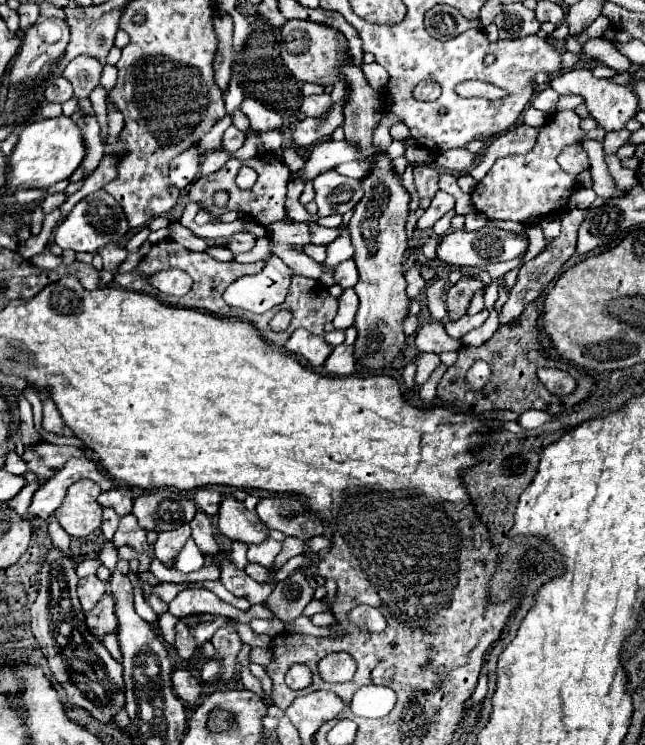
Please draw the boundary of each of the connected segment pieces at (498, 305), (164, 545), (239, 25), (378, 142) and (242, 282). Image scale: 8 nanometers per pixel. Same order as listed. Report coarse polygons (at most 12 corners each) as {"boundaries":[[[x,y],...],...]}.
{"boundaries":[[[498,277],[499,297],[493,308],[500,313],[508,299],[510,289],[506,287],[504,277]],[[190,525],[158,533],[156,557],[170,567],[186,541]],[[238,11],[234,19],[234,53],[238,55],[250,37],[250,25]],[[384,115],[373,133],[376,151],[387,151],[392,142],[390,125],[398,123]],[[278,257],[236,279],[232,307],[266,313],[280,305],[294,271]]]}

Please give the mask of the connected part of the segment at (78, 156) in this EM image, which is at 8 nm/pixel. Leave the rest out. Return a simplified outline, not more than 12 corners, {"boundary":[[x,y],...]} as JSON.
{"boundary":[[72,117],[24,127],[8,193],[52,187],[86,157]]}

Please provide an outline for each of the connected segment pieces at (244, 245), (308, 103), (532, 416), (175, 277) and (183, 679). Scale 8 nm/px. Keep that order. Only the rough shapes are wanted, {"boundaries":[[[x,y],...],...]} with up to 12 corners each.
{"boundaries":[[[234,233],[226,239],[232,253],[250,251],[256,239],[248,233]],[[328,93],[306,97],[300,111],[324,117],[332,109]],[[526,411],[518,423],[536,429],[556,417],[542,411]],[[164,269],[148,281],[166,295],[186,295],[190,275]],[[176,669],[172,685],[176,695],[194,703],[202,695],[202,685],[190,671]]]}

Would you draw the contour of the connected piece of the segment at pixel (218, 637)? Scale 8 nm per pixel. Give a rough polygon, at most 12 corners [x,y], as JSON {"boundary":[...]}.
{"boundary":[[230,619],[210,643],[222,663],[220,681],[230,681],[242,639]]}

